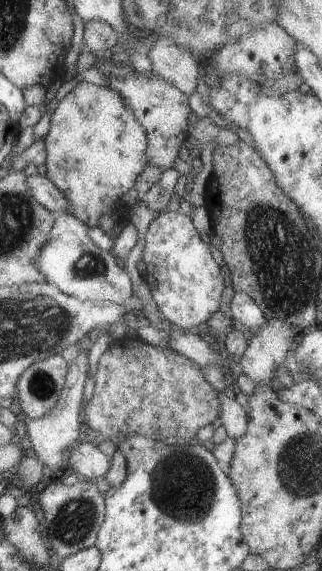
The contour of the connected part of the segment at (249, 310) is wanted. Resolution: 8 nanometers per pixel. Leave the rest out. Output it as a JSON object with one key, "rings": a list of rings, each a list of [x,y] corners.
{"rings":[[[234,292],[228,307],[234,324],[245,332],[259,328],[265,322],[266,317],[247,293]]]}

